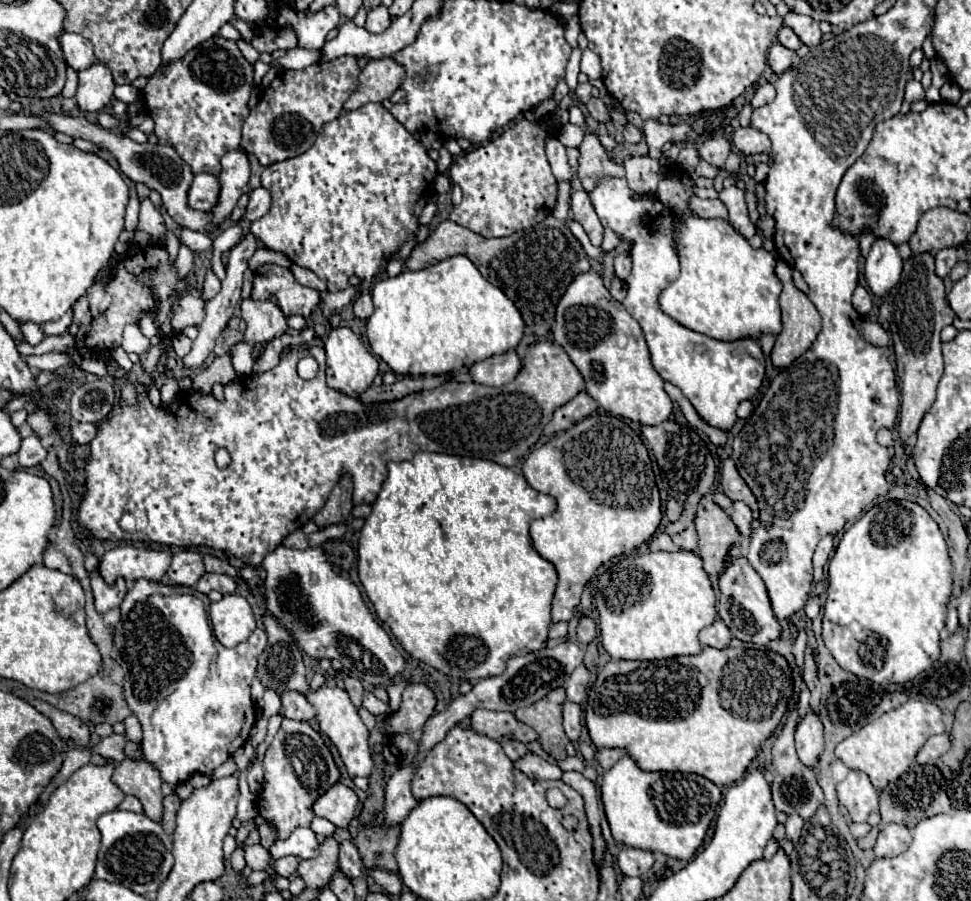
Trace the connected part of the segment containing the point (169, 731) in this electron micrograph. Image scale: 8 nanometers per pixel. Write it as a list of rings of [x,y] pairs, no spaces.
[[[140,579],[126,593],[120,611],[122,617],[114,633],[114,659],[124,669],[124,701],[144,729],[144,739],[140,743],[144,759],[156,765],[162,781],[170,785],[188,781],[192,773],[212,775],[214,769],[218,769],[248,741],[250,729],[256,723],[250,683],[256,675],[258,657],[267,646],[265,630],[256,629],[247,641],[238,644],[242,647],[242,667],[238,665],[238,677],[220,677],[216,643],[221,644],[214,641],[208,625],[208,613],[196,595]]]

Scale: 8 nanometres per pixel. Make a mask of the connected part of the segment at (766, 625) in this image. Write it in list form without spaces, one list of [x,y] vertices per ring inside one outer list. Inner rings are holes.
[[[740,545],[732,547],[730,559],[728,559],[728,567],[722,573],[718,585],[720,585],[718,615],[726,623],[726,627],[730,629],[730,633],[736,639],[742,639],[742,641],[754,643],[754,645],[768,645],[770,641],[780,639],[782,625],[780,625],[780,621],[776,619],[776,615],[772,611],[766,585],[760,579],[760,575],[750,567],[746,557],[742,555]]]

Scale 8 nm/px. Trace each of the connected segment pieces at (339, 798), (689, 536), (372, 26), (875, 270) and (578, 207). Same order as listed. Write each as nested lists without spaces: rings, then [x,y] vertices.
[[[336,783],[314,801],[312,811],[316,817],[328,819],[336,827],[348,827],[356,813],[356,805],[358,805],[356,793],[342,783]]]
[[[688,527],[688,529],[684,529],[682,533],[674,535],[674,537],[672,537],[672,541],[674,541],[678,547],[686,549],[686,551],[696,551],[698,533],[696,533],[696,529],[694,529],[694,527]]]
[[[378,5],[368,11],[368,19],[366,19],[364,29],[370,33],[382,33],[390,23],[392,23],[392,19],[388,15],[388,9],[384,5]]]
[[[876,239],[864,265],[864,277],[868,289],[876,297],[884,297],[898,283],[900,273],[902,273],[902,259],[898,255],[898,249],[886,239]]]
[[[580,189],[580,191],[572,193],[570,211],[572,211],[572,219],[578,221],[586,229],[592,245],[600,247],[600,243],[602,243],[602,223],[600,223],[598,215],[596,215],[594,205],[590,201],[590,195],[586,191]]]

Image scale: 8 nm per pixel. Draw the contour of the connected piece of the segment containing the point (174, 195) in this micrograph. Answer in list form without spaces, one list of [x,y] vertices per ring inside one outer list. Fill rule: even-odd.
[[[42,113],[42,115],[36,115],[40,117],[42,121],[48,123],[48,127],[52,131],[58,131],[58,133],[66,133],[70,137],[82,137],[82,139],[88,139],[88,141],[94,141],[98,143],[102,149],[110,151],[118,163],[120,163],[120,171],[132,179],[134,183],[144,183],[150,191],[158,191],[162,195],[162,203],[166,207],[166,213],[182,227],[188,227],[188,229],[194,229],[194,231],[206,231],[212,239],[216,235],[220,235],[220,229],[218,227],[210,227],[210,213],[202,213],[202,211],[192,211],[188,205],[186,205],[186,193],[190,189],[190,183],[192,183],[192,169],[188,163],[182,163],[182,159],[178,157],[178,153],[172,149],[172,147],[166,147],[166,145],[152,145],[152,143],[144,143],[144,145],[138,145],[134,143],[132,139],[128,139],[126,135],[116,135],[114,131],[106,131],[102,129],[100,125],[96,123],[90,123],[86,121],[84,117],[72,117],[72,115],[64,115],[64,113]]]

